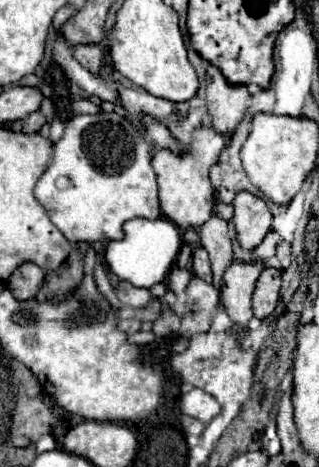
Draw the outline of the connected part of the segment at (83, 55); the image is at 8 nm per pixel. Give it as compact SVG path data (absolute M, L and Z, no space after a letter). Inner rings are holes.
M89 44L89 46L75 46L73 48L73 56L75 60L87 68L91 74L99 74L99 68L101 68L101 60L103 60L103 52L97 44Z

